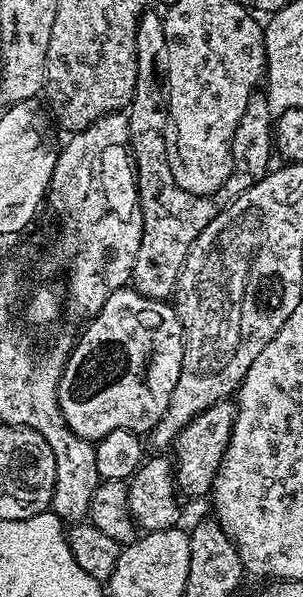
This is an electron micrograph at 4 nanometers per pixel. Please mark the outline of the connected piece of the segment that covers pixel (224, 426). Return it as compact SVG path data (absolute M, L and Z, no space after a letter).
M231 399L219 400L214 406L203 410L202 414L198 414L188 425L177 435L174 443L175 479L177 489L181 493L184 492L188 496L204 496L207 497L212 490L212 483L216 480L216 475L220 469L220 463L224 460L224 455L228 449L230 436L234 430L236 422L236 404Z

